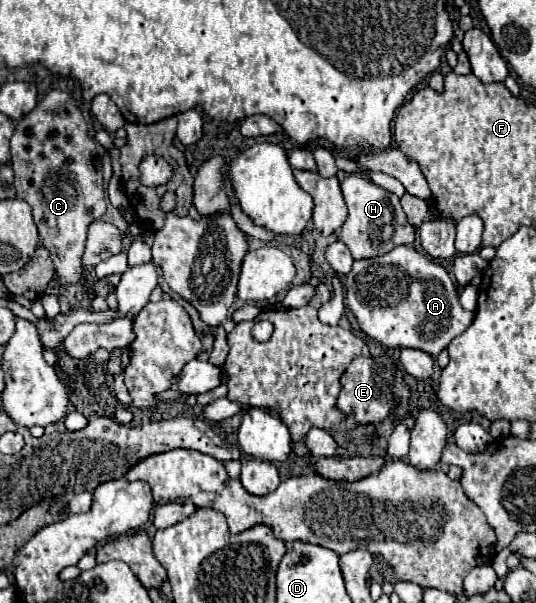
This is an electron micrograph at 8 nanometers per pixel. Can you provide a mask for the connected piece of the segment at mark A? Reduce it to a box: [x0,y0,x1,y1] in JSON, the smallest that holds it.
[345,247,473,357]

